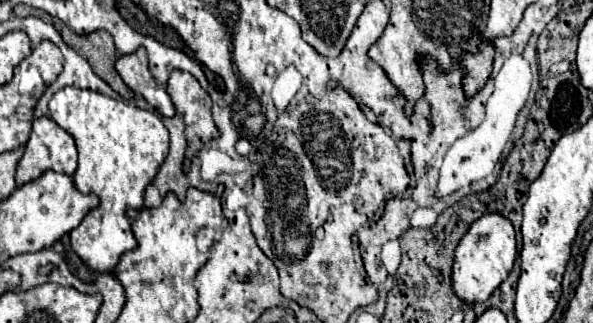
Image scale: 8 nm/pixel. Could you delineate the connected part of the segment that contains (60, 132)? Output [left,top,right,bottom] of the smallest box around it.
[16,116,78,186]

